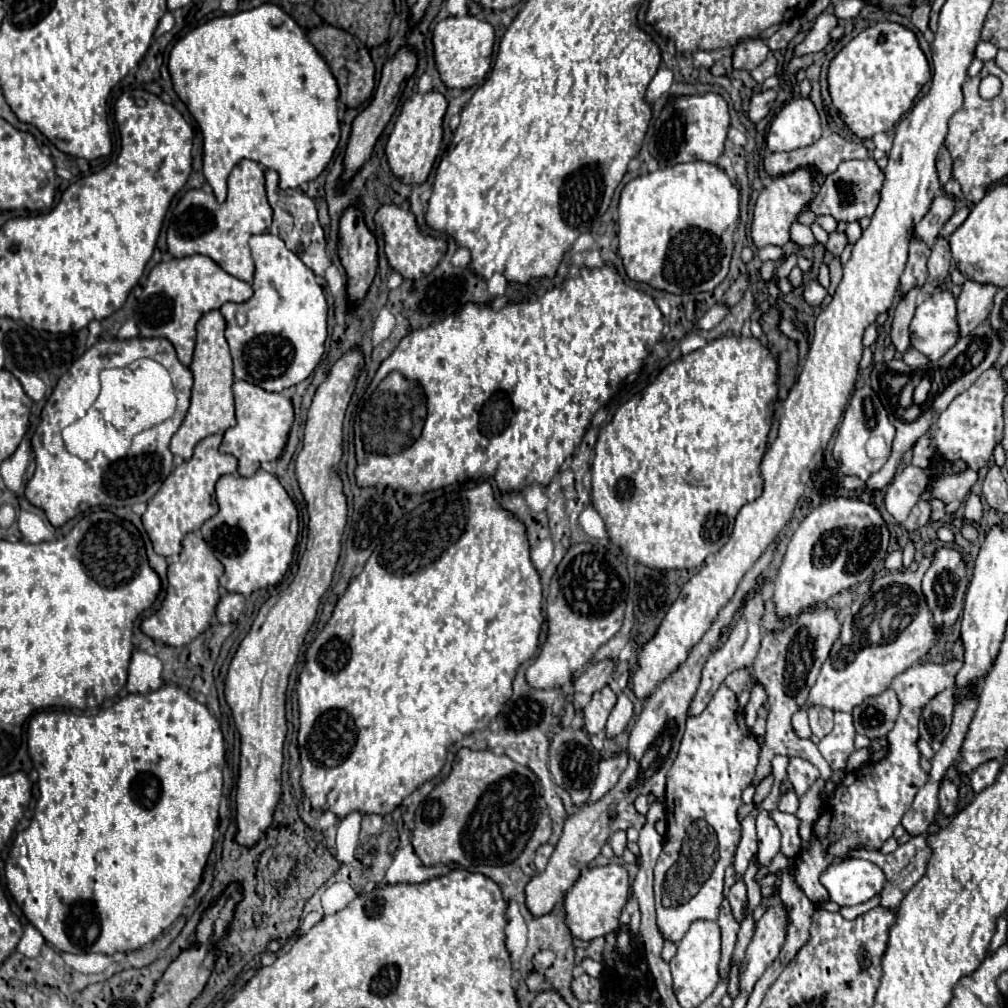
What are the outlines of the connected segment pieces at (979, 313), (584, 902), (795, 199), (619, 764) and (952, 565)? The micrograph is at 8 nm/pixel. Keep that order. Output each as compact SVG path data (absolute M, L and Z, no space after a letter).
M965 280L963 292L957 298L957 320L961 328L961 336L969 334L981 322L987 320L993 310L993 296L997 286L993 284L977 284L973 280Z
M609 864L585 870L563 900L565 920L571 934L581 940L593 940L597 936L607 936L609 932L615 932L619 928L619 918L629 900L629 894L631 894L631 884L625 866Z
M799 168L795 172L773 178L773 182L759 192L759 198L753 208L753 222L751 222L753 244L757 248L763 248L767 244L783 246L789 240L789 228L797 220L797 214L811 200L811 190L813 188L811 188L811 178L807 168Z
M619 752L617 756L611 756L599 762L599 774L591 790L591 800L599 800L603 794L607 794L617 784L619 776L627 768L627 760L629 760L627 752Z
M941 548L941 550L937 550L931 568L923 576L923 594L927 598L929 610L933 612L933 624L935 624L937 630L953 626L959 620L967 586L969 586L967 568L965 568L965 562L961 558L961 552L957 552L953 548Z

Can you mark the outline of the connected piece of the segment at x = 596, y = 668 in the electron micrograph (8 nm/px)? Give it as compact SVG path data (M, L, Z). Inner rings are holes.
M601 660L601 662L589 664L589 668L573 684L573 692L591 696L593 692L601 690L607 684L607 680L613 676L615 668L617 668L615 660Z

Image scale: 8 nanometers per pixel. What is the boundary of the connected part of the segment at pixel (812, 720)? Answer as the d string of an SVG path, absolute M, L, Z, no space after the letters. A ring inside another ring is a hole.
M823 706L809 708L809 724L817 738L827 736L833 730L833 710L823 708Z

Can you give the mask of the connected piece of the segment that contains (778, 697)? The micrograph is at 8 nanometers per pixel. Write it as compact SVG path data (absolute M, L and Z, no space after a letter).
M811 608L811 610L801 612L787 628L767 630L763 634L761 650L751 666L753 676L767 692L767 700L763 706L769 712L766 719L765 742L761 746L759 764L757 764L757 772L755 772L755 780L753 780L755 786L759 786L759 782L773 772L771 760L777 754L783 754L783 756L799 756L799 758L805 758L811 764L815 764L821 772L821 778L827 782L825 784L827 792L833 792L835 784L831 782L831 768L829 768L827 760L821 756L819 748L811 740L801 740L793 732L791 716L805 704L807 694L809 694L811 686L815 684L817 674L819 674L823 662L827 660L831 646L835 644L839 632L841 632L841 624L837 620L835 608Z

